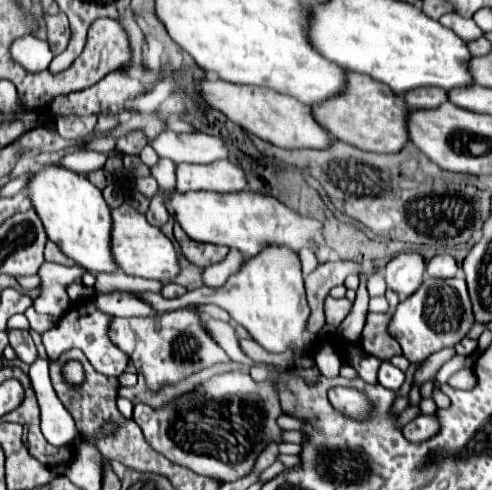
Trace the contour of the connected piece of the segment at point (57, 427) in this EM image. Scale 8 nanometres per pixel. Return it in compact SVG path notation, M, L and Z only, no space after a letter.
M38 355L36 363L30 365L28 375L32 379L38 405L40 405L40 415L42 415L42 433L46 441L54 447L62 445L78 445L78 433L72 415L66 411L66 407L60 403L56 397L50 377L48 377L48 365L50 359Z

